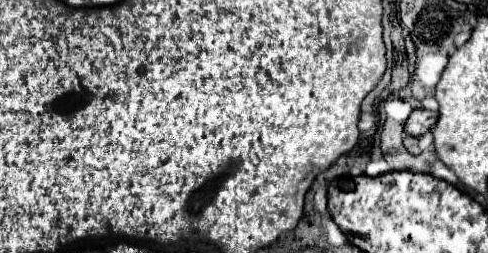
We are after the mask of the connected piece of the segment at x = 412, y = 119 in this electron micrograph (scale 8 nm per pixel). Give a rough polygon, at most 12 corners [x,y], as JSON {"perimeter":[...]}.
{"perimeter":[[413,110],[405,132],[423,136],[437,122],[437,112]]}

